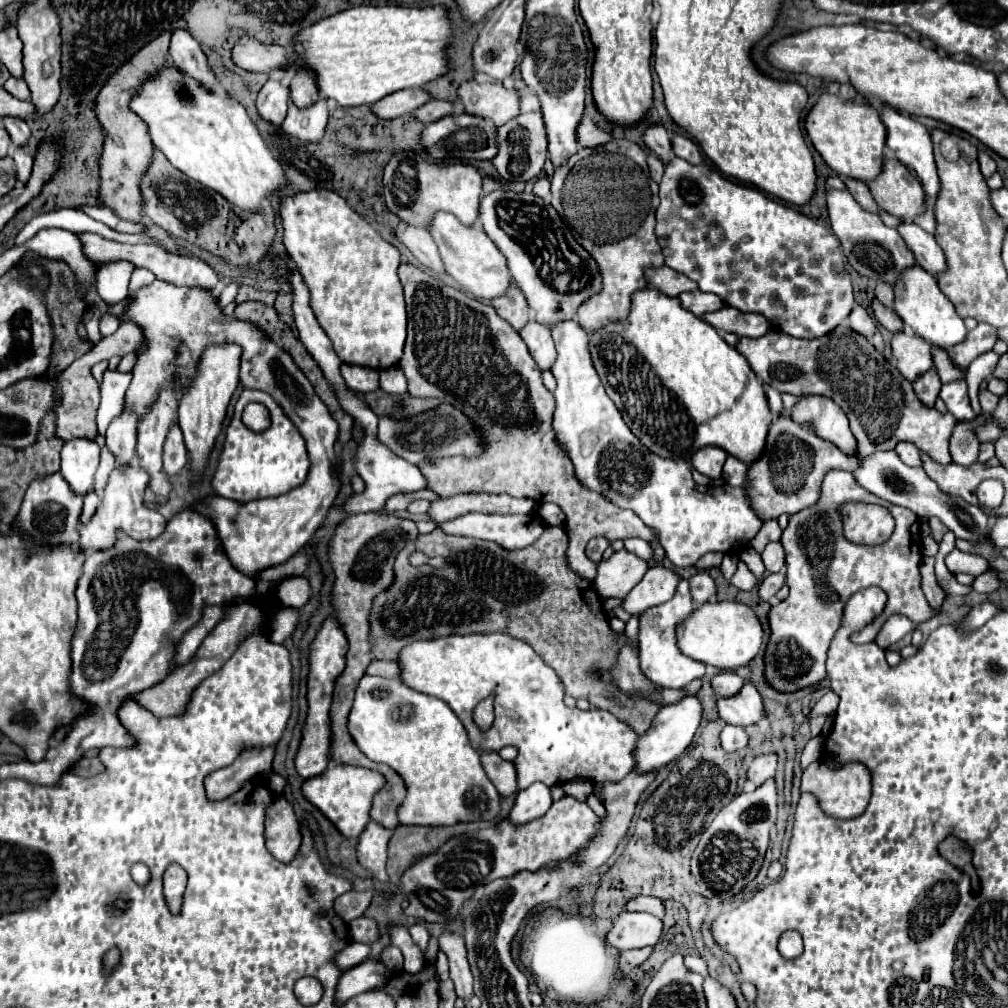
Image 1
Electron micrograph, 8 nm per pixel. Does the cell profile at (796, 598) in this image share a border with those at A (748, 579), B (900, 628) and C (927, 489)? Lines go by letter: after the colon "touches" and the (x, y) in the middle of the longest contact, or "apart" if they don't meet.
A: apart
B: touches (892, 615)
C: touches (883, 498)

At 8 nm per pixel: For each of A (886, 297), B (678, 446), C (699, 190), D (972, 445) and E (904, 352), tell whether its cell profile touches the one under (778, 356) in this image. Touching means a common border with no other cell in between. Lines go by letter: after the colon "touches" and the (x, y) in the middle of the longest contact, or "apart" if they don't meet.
A: apart
B: touches (750, 365)
C: touches (808, 338)
D: touches (950, 441)
E: touches (903, 374)

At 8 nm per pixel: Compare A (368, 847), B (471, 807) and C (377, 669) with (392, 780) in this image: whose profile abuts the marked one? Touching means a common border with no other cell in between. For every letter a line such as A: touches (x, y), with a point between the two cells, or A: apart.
A: touches (381, 824)
B: touches (372, 759)
C: touches (367, 666)

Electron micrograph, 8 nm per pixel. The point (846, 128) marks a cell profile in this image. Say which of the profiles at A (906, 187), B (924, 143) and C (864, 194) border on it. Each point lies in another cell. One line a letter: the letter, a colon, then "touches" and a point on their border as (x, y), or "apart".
A: touches (879, 172)
B: touches (884, 128)
C: touches (856, 178)

